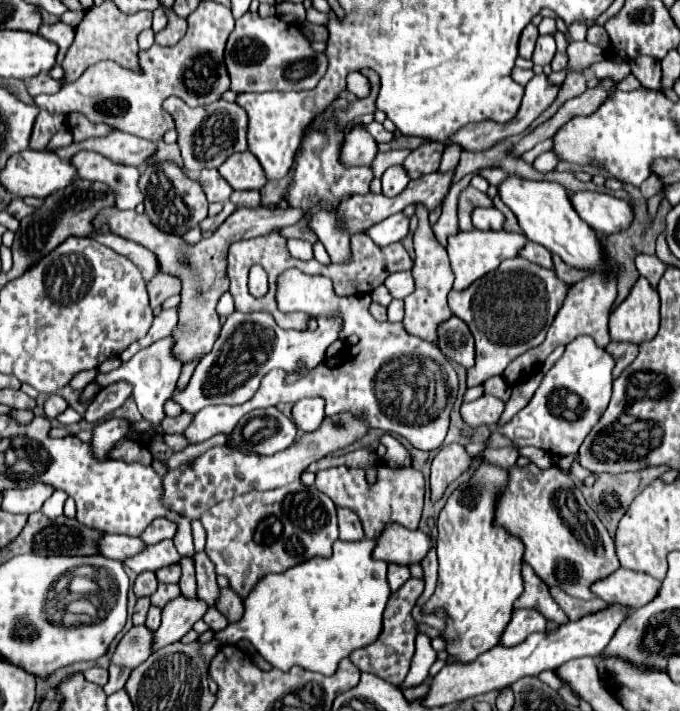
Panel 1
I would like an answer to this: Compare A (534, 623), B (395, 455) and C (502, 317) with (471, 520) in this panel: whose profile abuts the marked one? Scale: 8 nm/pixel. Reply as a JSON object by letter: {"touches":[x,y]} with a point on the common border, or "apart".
{"A":{"touches":[505,628]},"B":"apart","C":"apart"}

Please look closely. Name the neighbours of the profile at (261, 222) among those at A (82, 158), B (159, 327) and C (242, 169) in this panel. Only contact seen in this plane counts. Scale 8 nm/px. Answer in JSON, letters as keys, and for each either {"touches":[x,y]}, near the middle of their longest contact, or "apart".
{"A":{"touches":[123,210]},"B":{"touches":[178,320]},"C":"apart"}

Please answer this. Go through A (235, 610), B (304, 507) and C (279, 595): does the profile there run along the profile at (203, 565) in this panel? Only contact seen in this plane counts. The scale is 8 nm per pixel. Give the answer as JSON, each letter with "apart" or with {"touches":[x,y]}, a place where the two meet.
{"A":{"touches":[217,598]},"B":{"touches":[211,561]},"C":"apart"}

